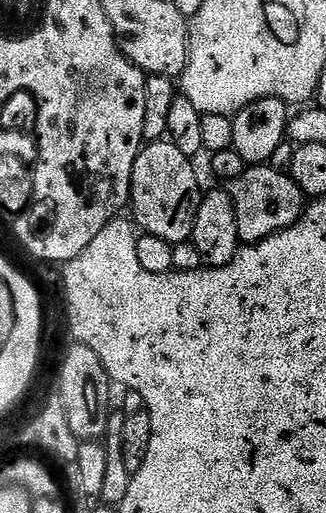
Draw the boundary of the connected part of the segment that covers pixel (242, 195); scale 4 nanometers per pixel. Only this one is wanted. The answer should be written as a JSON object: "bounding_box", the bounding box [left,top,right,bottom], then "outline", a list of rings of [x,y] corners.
{"bounding_box":[226,166,306,246],"outline":[[[248,166],[238,178],[227,181],[226,191],[232,199],[233,214],[237,216],[237,238],[244,246],[251,246],[294,226],[300,220],[300,215],[306,207],[304,191],[294,183],[287,171],[279,172],[273,166]]]}

